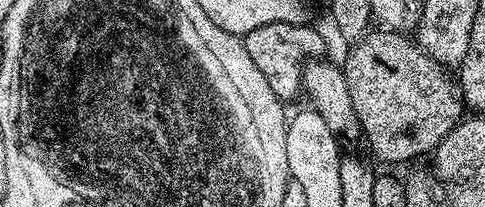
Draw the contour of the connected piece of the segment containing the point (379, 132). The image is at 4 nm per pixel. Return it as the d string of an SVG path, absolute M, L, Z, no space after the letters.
M366 32L360 41L352 46L349 58L343 61L347 92L355 106L355 115L361 124L361 137L369 144L369 149L381 161L397 165L400 161L413 161L416 157L432 154L443 143L445 136L457 128L462 120L461 112L467 106L461 94L461 86L449 78L450 70L427 55L421 46L409 41L404 32Z

